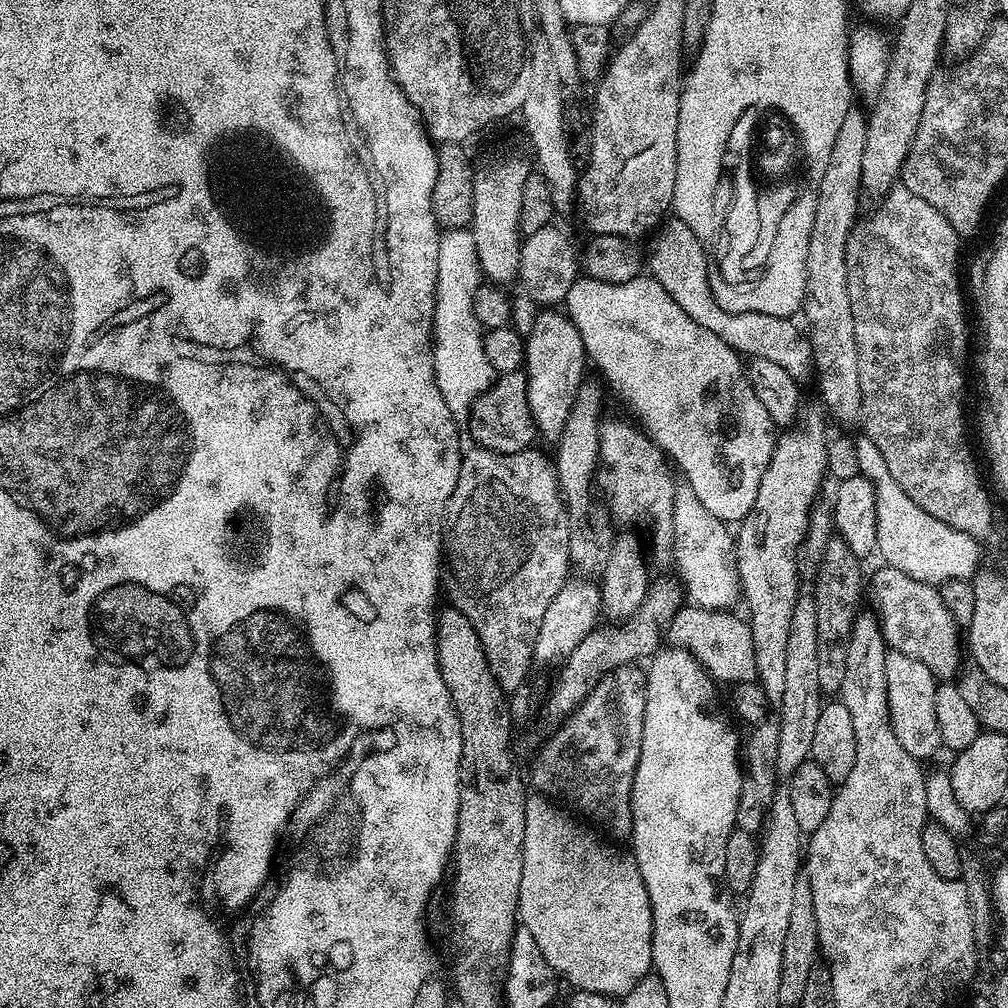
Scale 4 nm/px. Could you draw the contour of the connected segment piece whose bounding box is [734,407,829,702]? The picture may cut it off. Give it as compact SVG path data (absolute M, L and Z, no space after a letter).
M819 407L807 408L799 413L795 424L777 435L770 466L766 466L766 474L762 474L762 482L758 482L758 498L754 498L754 506L750 506L750 510L739 521L740 533L737 531L734 536L736 573L740 576L743 603L748 603L746 619L752 628L756 651L756 680L764 689L764 699L768 702L779 702L782 690L786 690L786 642L790 639L790 618L794 614L794 602L802 592L800 564L796 559L802 556L804 539L808 537L808 520L817 503L820 483L826 479L828 471L829 437L824 436L825 417Z

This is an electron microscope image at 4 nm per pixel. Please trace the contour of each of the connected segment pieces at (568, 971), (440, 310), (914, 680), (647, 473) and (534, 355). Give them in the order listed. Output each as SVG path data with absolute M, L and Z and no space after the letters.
M529 795L526 799L522 882L516 910L519 923L530 930L534 942L538 942L538 950L542 950L542 958L546 958L561 981L569 980L573 984L571 987L581 992L623 998L638 986L643 976L653 971L652 907L636 857L631 851L619 852L611 848L607 839L599 838L604 839L559 803L547 796Z
M449 228L441 231L438 242L438 282L436 283L436 305L432 315L432 365L438 390L446 398L446 406L457 422L469 419L472 404L494 383L494 373L490 362L486 362L484 353L484 333L480 320L474 310L474 294L480 291L482 273L475 249L475 238L472 231L465 228Z
M898 650L889 651L886 658L886 694L888 695L888 717L902 750L914 759L927 762L936 751L941 751L938 734L938 718L934 718L934 694L938 677L918 658L902 654Z
M605 419L600 425L600 458L599 463L604 464L608 467L608 472L612 475L612 512L616 516L621 516L624 520L645 520L648 523L648 528L652 531L652 552L660 560L668 560L670 556L670 549L672 547L672 535L674 534L674 494L676 493L676 485L678 483L677 477L672 477L672 472L674 473L673 465L670 460L665 456L662 449L654 443L648 436L648 433L641 430L635 423L629 422L627 424L624 420L608 420Z
M540 310L524 340L524 363L528 377L528 408L532 411L533 425L541 437L559 441L568 421L570 410L580 394L580 386L585 379L584 364L586 353L582 334L574 322L560 310Z

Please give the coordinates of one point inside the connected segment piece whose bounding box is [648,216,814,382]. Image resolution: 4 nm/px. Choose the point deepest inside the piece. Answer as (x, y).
(678, 262)

